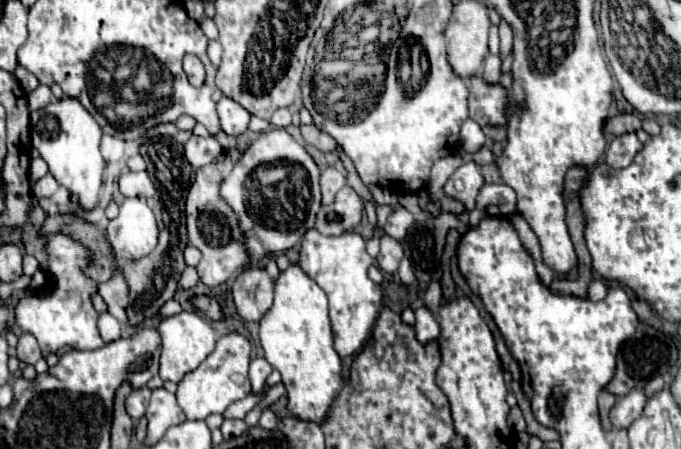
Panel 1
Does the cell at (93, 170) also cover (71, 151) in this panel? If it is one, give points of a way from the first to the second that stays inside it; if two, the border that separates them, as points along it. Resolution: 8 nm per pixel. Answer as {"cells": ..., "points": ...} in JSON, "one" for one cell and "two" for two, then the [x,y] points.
{"cells":"one","points":[[83,159]]}

